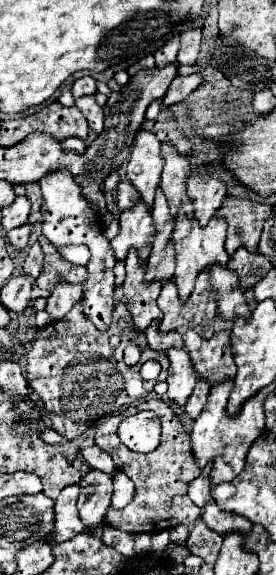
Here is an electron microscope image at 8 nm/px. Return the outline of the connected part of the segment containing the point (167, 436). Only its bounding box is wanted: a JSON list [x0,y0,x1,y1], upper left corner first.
[95,400,201,534]

